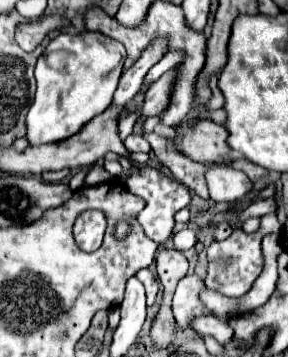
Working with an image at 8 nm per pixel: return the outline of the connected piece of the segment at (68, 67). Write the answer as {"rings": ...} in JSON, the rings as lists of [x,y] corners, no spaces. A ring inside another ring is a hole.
{"rings":[[[61,32],[39,56],[35,64],[37,92],[27,114],[25,138],[29,146],[67,140],[69,136],[79,132],[89,120],[93,120],[111,106],[113,92],[123,70],[126,49],[115,39],[107,40],[101,34],[95,36],[97,38],[93,42],[91,38],[87,38],[87,32],[81,36]]]}

